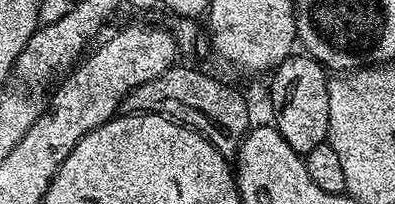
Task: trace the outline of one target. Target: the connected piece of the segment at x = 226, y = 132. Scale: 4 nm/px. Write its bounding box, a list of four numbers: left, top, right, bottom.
[125,63,249,155]

